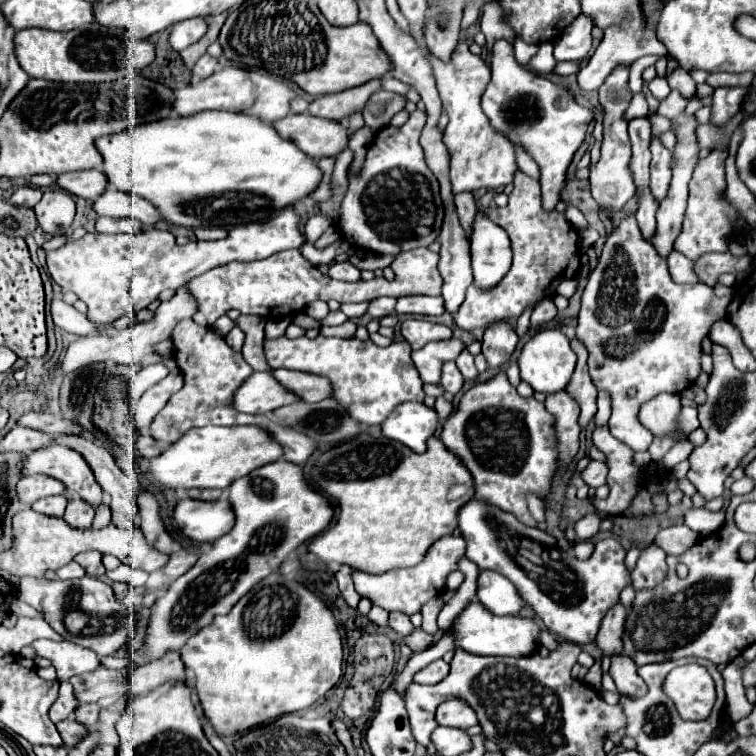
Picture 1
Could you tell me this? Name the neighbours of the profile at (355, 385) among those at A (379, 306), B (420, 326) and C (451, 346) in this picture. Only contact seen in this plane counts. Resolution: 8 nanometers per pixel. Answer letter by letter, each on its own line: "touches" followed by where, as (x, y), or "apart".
A: apart
B: touches (408, 343)
C: touches (416, 367)

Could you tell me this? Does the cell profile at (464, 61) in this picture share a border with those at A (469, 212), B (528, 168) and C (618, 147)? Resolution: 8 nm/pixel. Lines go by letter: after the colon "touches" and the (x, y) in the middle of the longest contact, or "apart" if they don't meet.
A: touches (463, 191)
B: touches (516, 159)
C: apart

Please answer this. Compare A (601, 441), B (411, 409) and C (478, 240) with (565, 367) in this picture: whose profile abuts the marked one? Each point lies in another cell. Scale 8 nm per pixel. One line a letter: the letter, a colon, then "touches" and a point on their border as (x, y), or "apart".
A: apart
B: apart
C: apart

